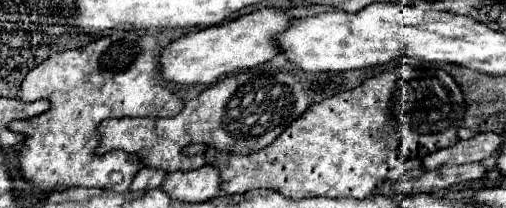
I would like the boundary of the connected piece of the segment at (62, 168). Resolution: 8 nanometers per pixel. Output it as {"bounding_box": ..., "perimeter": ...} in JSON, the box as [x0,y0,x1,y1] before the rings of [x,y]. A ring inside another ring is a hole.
{"bounding_box":[18,30,184,192],"perimeter":[[[114,30],[110,36],[98,38],[84,48],[52,54],[48,60],[44,60],[34,70],[30,70],[20,86],[18,98],[22,102],[48,100],[50,110],[30,120],[32,134],[26,136],[24,146],[18,154],[18,166],[20,166],[22,178],[30,182],[34,188],[44,190],[44,192],[64,190],[72,186],[108,188],[114,192],[126,192],[134,174],[142,168],[142,162],[136,156],[124,154],[124,152],[110,152],[104,156],[96,156],[94,152],[100,142],[100,134],[96,132],[96,128],[106,118],[126,118],[126,116],[168,118],[182,110],[184,106],[182,100],[160,84],[156,52],[158,52],[158,40],[152,34],[140,36],[140,32]]]}

